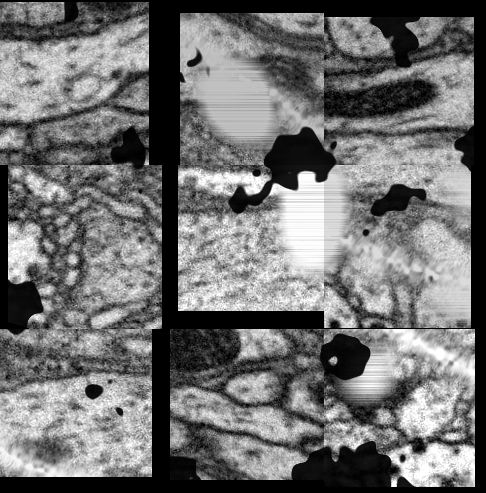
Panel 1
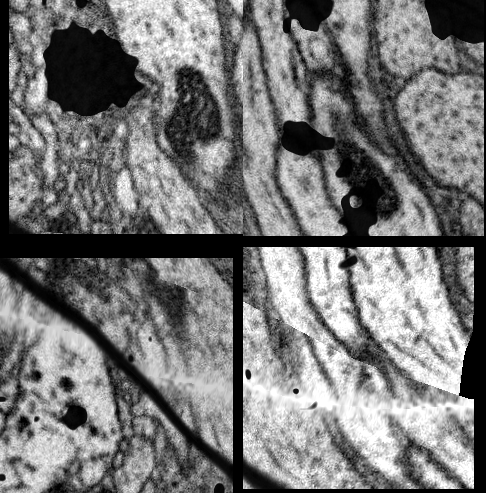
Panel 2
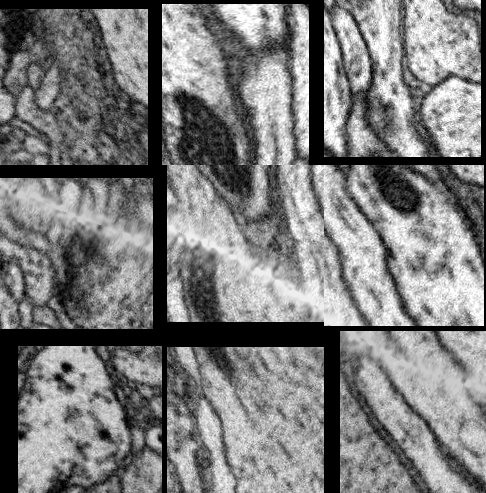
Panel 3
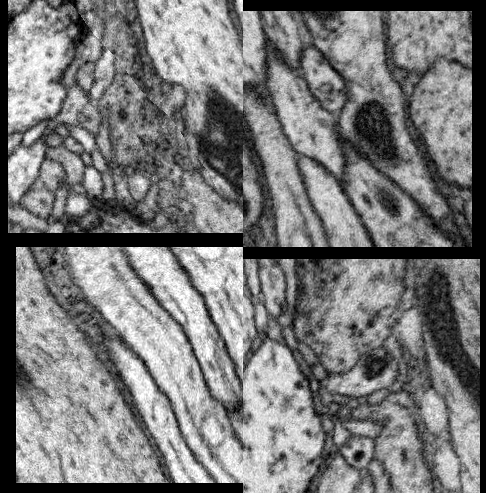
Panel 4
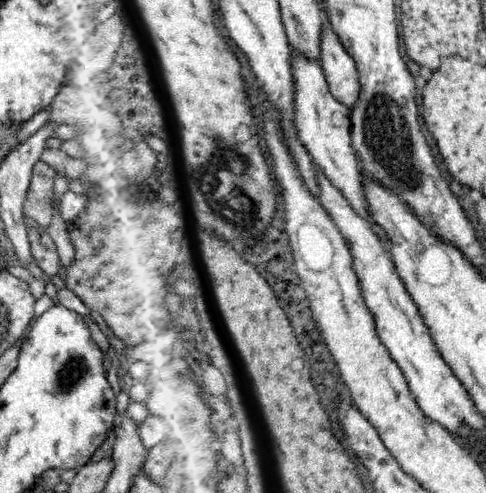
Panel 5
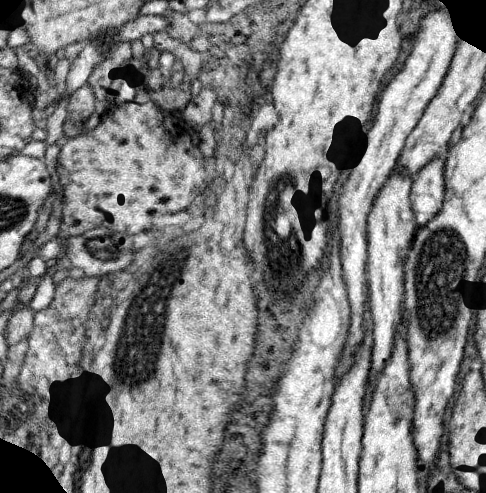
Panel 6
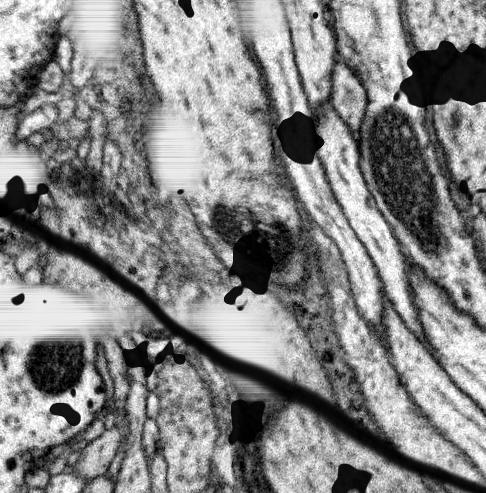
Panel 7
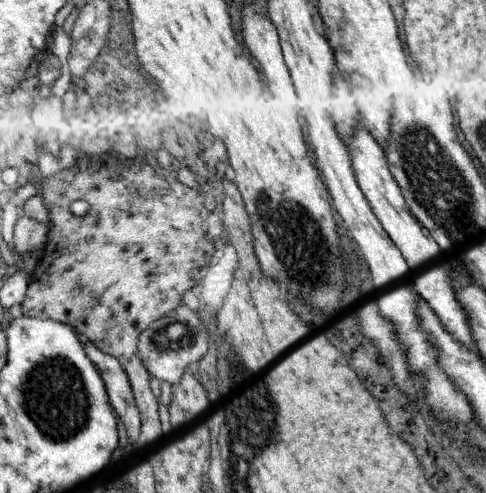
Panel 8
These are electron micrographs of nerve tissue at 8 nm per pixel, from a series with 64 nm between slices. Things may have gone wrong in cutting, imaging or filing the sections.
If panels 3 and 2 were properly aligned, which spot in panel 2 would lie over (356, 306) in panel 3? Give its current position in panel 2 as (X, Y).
(321, 312)

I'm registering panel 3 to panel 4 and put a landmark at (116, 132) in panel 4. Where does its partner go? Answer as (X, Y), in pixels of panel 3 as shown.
(79, 130)

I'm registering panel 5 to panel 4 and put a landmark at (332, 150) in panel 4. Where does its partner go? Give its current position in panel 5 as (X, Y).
(340, 153)

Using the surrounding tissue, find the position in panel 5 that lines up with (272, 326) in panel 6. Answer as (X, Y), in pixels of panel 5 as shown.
(283, 285)

